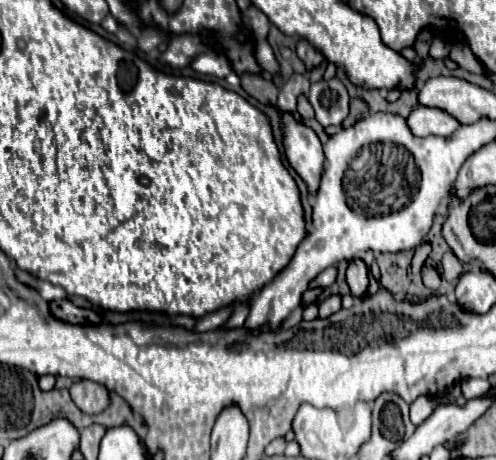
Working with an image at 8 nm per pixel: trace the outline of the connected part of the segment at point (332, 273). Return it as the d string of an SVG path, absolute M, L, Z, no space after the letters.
M328 267L328 269L324 269L312 283L310 283L310 287L328 287L328 285L332 285L334 283L334 279L336 279L336 275L338 275L338 269L336 267Z

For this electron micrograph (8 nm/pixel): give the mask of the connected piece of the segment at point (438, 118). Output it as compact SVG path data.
M416 105L410 111L410 115L406 117L406 123L416 137L428 137L428 135L448 137L460 125L450 115L444 115L444 111L436 111L432 107L424 107L424 105Z

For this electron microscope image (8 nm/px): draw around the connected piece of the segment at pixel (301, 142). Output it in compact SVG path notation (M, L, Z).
M284 113L284 151L292 169L304 179L314 197L324 171L324 149L316 133L300 125L290 113Z

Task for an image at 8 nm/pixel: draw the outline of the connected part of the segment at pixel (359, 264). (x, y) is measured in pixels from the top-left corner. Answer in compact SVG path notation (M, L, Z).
M354 259L348 265L346 271L346 281L350 285L350 293L354 299L366 299L366 289L368 289L368 269L364 261Z

